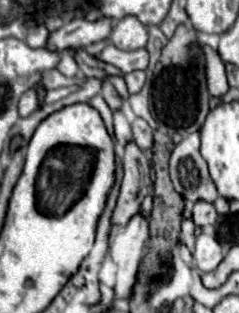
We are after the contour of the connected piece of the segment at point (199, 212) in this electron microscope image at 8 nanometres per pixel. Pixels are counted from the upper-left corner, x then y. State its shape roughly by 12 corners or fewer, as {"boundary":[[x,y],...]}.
{"boundary":[[196,202],[192,220],[196,226],[216,222],[214,204]]}

